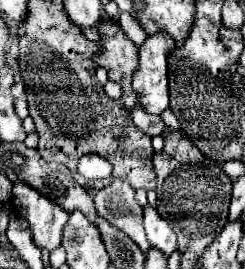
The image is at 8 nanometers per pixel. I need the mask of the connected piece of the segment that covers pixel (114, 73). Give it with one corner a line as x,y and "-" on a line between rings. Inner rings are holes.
101,20
97,26
99,40
97,40
97,54
93,56
97,66
103,66
109,72
109,80
123,84
123,104
127,110
131,110
137,100
135,92
129,84
131,72
135,72
137,64
137,46
129,40
129,36
123,32
119,22
115,20

